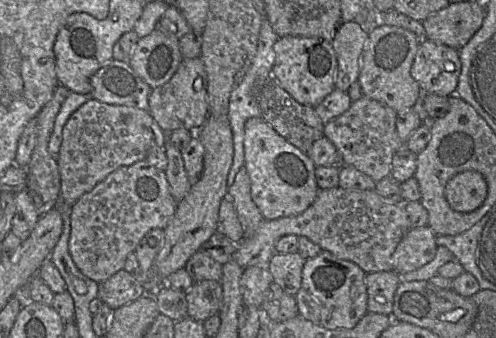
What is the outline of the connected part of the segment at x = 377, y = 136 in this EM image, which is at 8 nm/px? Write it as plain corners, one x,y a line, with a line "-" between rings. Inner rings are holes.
362,96
353,101
345,112
324,123
323,136
336,147
341,164
352,166
377,182
390,176
393,156
405,143
396,132
396,117
394,109

